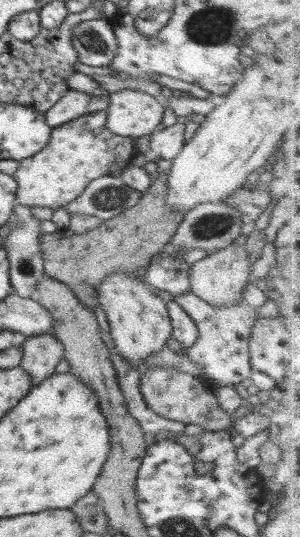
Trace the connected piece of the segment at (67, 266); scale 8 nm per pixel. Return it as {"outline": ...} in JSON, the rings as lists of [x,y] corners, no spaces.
{"outline":[[[159,176],[143,193],[141,200],[93,230],[75,234],[70,228],[41,233],[40,249],[46,276],[69,287],[91,310],[97,304],[98,287],[109,274],[123,272],[135,280],[145,279],[151,260],[164,250],[175,234],[184,214],[171,212],[167,206],[167,178]]]}

